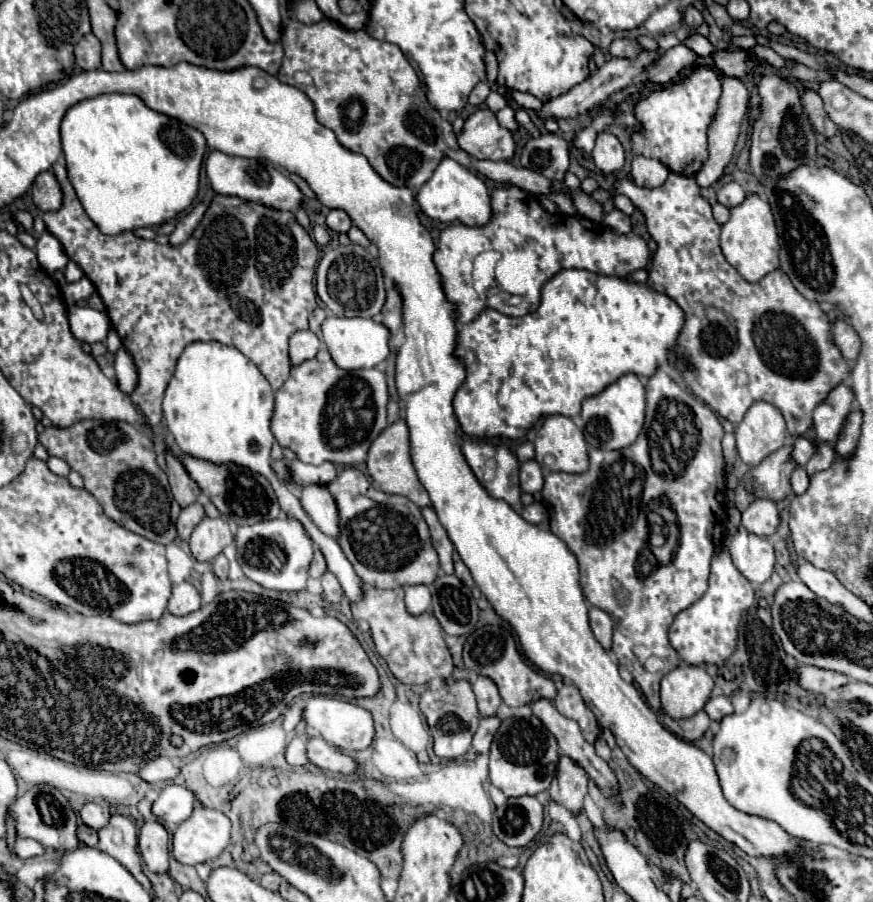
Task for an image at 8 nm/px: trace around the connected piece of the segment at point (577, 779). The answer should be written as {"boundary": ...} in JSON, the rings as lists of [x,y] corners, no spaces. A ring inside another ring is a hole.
{"boundary":[[[560,755],[558,771],[548,791],[550,797],[562,803],[570,813],[578,813],[582,809],[582,799],[588,793],[588,775],[574,763],[574,759]]]}

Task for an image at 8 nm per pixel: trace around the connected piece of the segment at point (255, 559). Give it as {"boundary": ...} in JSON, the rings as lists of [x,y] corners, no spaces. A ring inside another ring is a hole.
{"boundary":[[[272,519],[254,525],[242,525],[236,531],[236,559],[244,575],[264,589],[300,591],[306,587],[308,565],[312,561],[312,541],[296,519]]]}

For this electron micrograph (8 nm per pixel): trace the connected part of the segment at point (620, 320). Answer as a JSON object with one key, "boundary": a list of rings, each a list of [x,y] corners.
{"boundary":[[[566,269],[560,271],[558,275],[554,275],[544,287],[542,287],[542,299],[540,305],[534,313],[528,313],[524,317],[506,317],[502,313],[498,313],[496,309],[484,309],[474,321],[462,325],[458,329],[458,339],[456,339],[456,357],[462,361],[464,369],[466,369],[466,379],[462,383],[462,387],[456,391],[454,395],[454,413],[458,417],[458,423],[462,427],[462,431],[466,435],[478,437],[478,439],[524,439],[528,429],[542,417],[548,415],[566,415],[566,417],[574,417],[580,413],[580,405],[582,399],[600,393],[606,385],[614,383],[618,377],[626,375],[626,373],[636,373],[640,377],[650,377],[654,375],[656,367],[662,363],[674,363],[674,353],[670,351],[676,345],[676,337],[680,333],[684,325],[684,313],[682,309],[666,295],[660,295],[652,289],[648,289],[646,285],[638,285],[638,283],[630,283],[626,279],[620,277],[604,277],[604,275],[596,275],[584,269]]]}

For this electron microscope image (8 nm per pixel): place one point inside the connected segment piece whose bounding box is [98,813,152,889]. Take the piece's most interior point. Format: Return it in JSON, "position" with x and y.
{"position":[118,839]}

